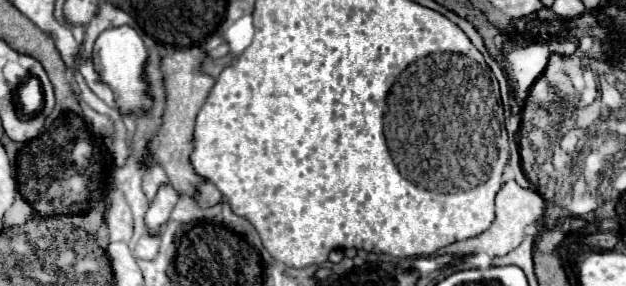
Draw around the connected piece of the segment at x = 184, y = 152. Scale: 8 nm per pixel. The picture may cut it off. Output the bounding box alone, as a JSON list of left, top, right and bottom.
[149,48,221,208]

